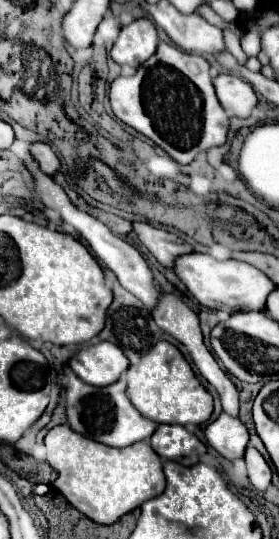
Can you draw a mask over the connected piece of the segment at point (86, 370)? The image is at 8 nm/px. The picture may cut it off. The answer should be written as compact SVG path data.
M99 342L97 346L77 352L69 366L83 382L91 386L109 386L117 382L119 376L129 368L129 360L119 346L113 346L111 342Z

